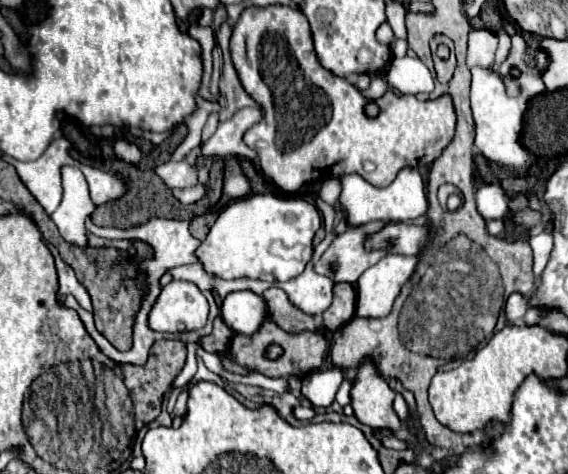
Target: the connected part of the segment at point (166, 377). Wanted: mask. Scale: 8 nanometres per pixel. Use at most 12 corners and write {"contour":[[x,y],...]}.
{"contour":[[170,339],[146,365],[116,365],[134,417],[160,415],[162,397],[186,361],[186,343]]}

